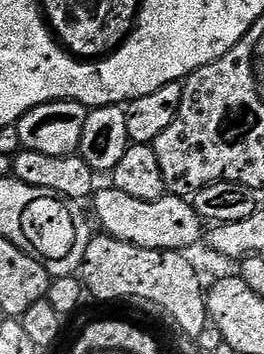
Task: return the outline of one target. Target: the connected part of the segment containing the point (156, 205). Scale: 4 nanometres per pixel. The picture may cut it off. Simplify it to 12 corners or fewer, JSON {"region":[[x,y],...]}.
{"region":[[97,188],[105,234],[147,249],[188,251],[205,222],[191,200],[143,201]]}

